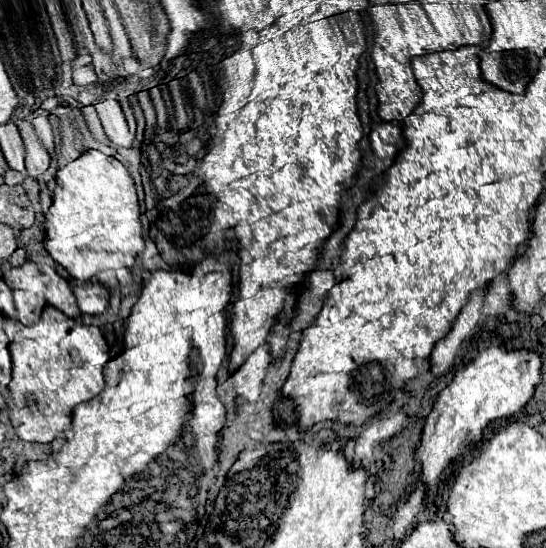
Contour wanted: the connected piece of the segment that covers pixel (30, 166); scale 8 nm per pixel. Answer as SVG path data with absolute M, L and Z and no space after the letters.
M16 121L16 125L18 125L20 135L24 139L24 145L26 145L26 171L30 177L38 177L48 169L50 155L42 147L42 143L38 141L36 131L30 121Z

